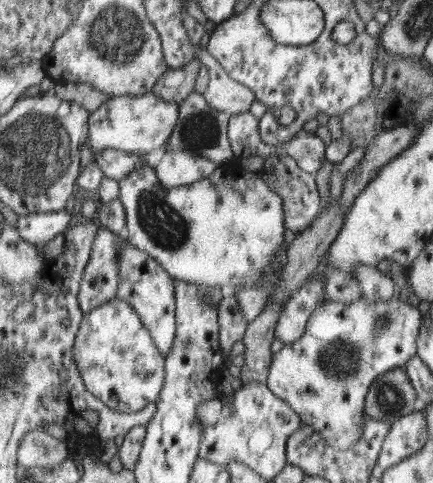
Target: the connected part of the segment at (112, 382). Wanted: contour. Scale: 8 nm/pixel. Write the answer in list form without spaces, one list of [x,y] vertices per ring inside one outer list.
[[[118,297],[84,313],[73,346],[73,359],[85,389],[109,409],[120,413],[145,410],[160,399],[165,386],[165,356],[158,351],[137,311]]]

